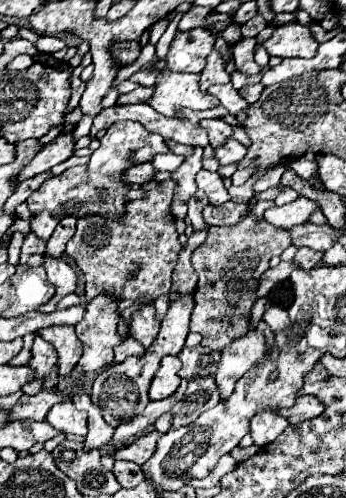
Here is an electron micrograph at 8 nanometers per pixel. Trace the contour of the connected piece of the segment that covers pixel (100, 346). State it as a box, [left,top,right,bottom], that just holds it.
[75,293,123,373]

